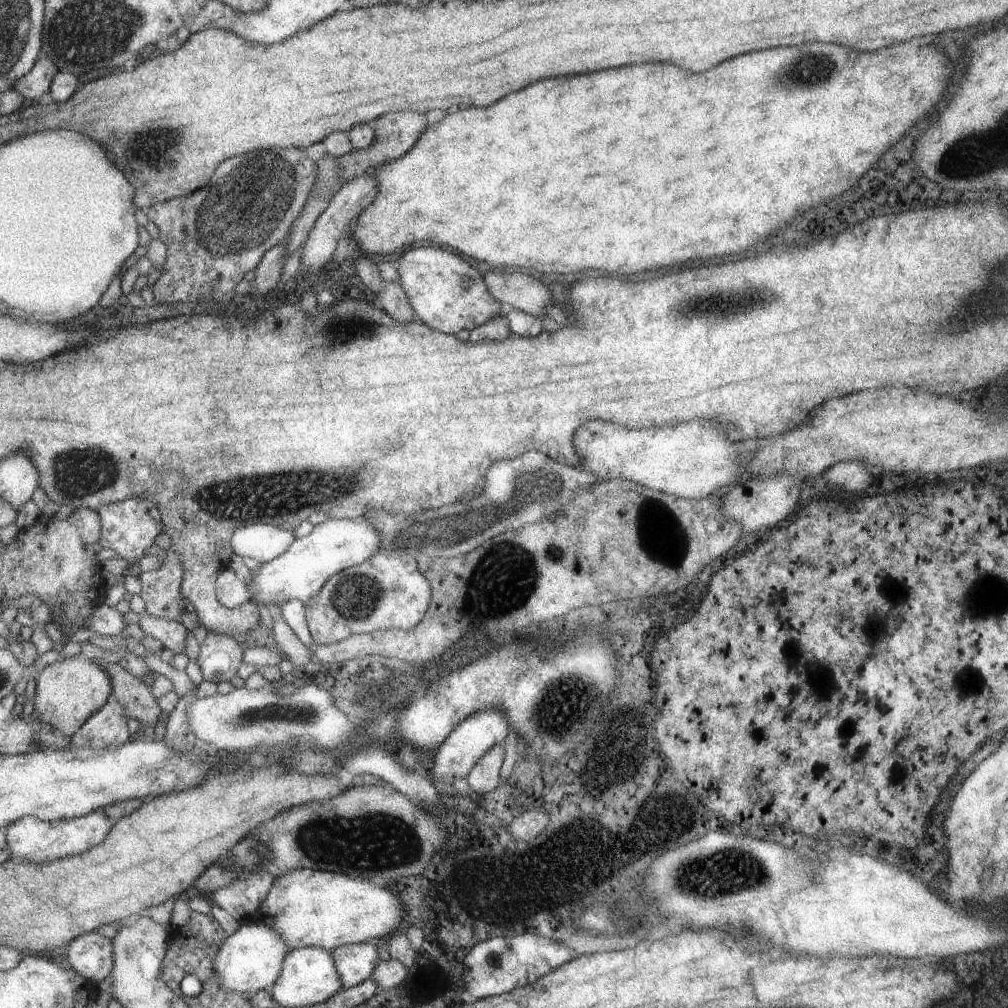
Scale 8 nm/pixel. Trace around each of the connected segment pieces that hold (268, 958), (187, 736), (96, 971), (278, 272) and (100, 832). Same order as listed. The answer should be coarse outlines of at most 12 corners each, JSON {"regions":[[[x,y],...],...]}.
{"regions":[[[256,919],[227,935],[216,980],[249,996],[269,989],[290,948]],[[198,686],[178,696],[163,738],[176,752],[198,745],[186,708],[198,698]],[[86,933],[67,965],[92,984],[115,965],[112,939]],[[288,240],[268,250],[254,270],[250,296],[270,292],[284,272]],[[98,808],[6,827],[10,860],[50,862],[105,841],[114,822]]]}

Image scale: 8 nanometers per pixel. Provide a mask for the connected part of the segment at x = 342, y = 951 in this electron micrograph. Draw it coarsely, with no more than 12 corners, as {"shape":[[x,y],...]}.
{"shape":[[376,944],[332,949],[345,989],[372,977],[380,962]]}

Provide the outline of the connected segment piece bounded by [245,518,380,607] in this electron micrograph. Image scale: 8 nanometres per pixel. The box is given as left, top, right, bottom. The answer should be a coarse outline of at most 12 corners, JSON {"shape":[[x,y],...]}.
{"shape":[[362,518],[329,519],[250,568],[250,604],[306,603],[380,550]]}

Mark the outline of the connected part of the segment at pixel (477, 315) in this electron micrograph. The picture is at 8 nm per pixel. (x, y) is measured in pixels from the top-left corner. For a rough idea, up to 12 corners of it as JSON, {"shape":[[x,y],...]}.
{"shape":[[414,246],[393,263],[417,319],[453,335],[509,309],[482,271]]}

